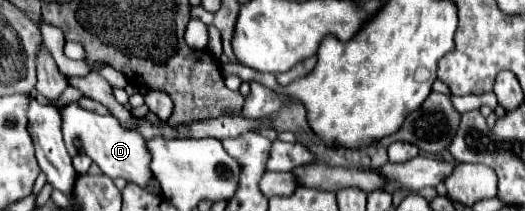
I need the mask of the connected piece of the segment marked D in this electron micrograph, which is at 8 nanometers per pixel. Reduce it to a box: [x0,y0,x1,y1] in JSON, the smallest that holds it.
[61,103,153,189]

